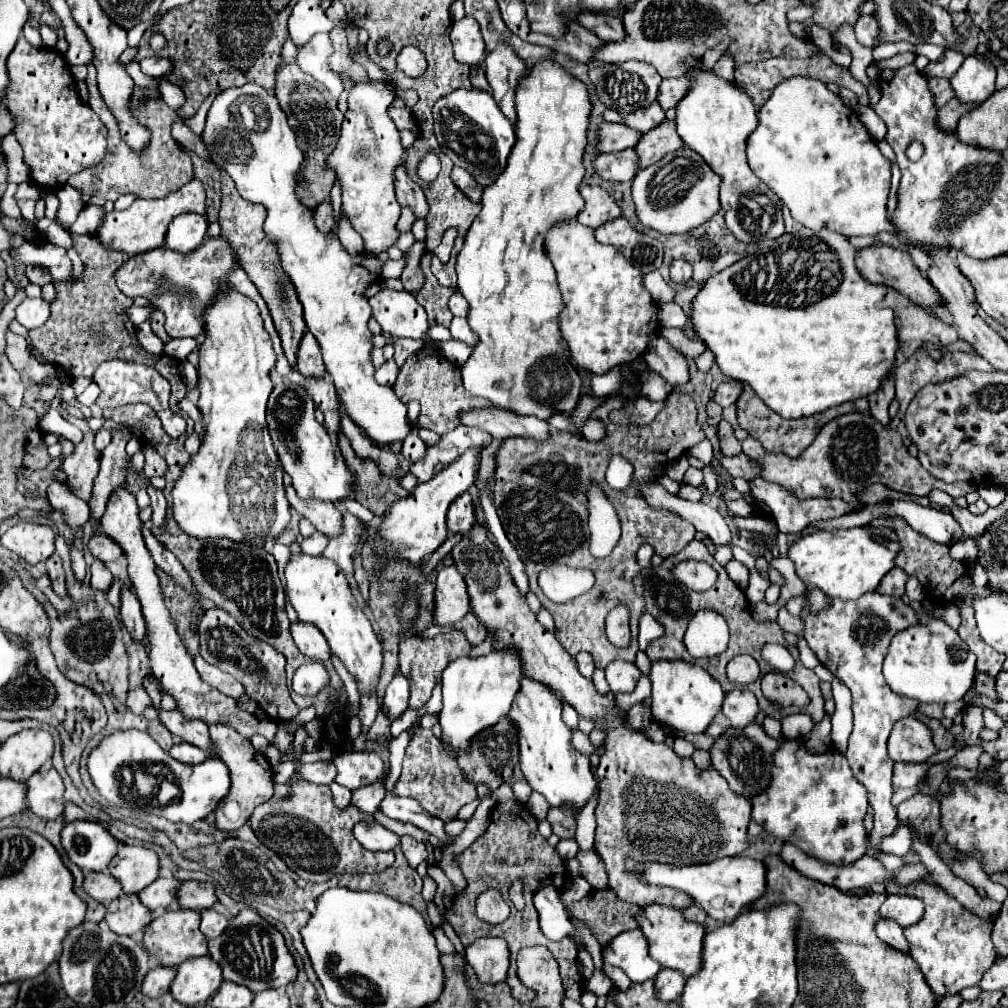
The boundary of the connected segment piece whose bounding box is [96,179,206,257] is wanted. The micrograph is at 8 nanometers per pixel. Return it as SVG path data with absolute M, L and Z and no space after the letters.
M192 179L190 183L180 187L176 193L170 193L162 199L136 199L134 205L130 205L130 209L106 213L98 227L96 237L106 249L122 251L128 257L158 249L164 245L164 237L166 237L166 229L170 221L180 213L192 213L192 211L204 213L204 199L206 199L204 185L198 179Z

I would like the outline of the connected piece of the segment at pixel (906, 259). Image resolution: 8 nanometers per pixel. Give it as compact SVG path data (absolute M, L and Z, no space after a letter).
M876 243L876 245L870 245L870 247L856 251L856 265L858 265L858 271L862 273L862 277L866 277L866 281L892 287L920 307L930 309L930 307L940 305L940 297L938 297L936 289L930 285L930 281L924 279L924 275L918 271L918 267L912 263L910 255L904 249L896 249L896 247L890 247L890 245Z

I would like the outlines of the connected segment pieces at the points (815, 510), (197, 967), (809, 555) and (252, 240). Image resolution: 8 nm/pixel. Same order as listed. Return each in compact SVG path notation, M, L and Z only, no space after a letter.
M762 477L754 479L750 483L750 487L752 487L752 497L764 501L772 509L774 521L776 521L780 533L798 535L798 533L806 531L816 521L828 521L828 519L834 519L834 517L842 517L846 513L856 513L856 511L860 511L864 507L862 503L856 505L856 507L850 507L850 505L846 505L840 499L796 499L796 497L788 497L788 491L782 489L782 485L772 485L772 483L764 481Z
M206 955L178 965L176 977L170 985L170 993L184 1007L190 1007L196 1003L204 1003L210 995L218 991L220 983L222 983L222 971Z
M854 527L802 535L788 547L788 557L794 561L796 575L806 585L822 589L832 599L858 599L868 591L876 591L882 577L894 567L898 551L900 543L892 529Z
M220 171L220 189L222 189L222 207L220 207L220 235L230 243L230 247L236 251L236 257L242 265L242 269L248 273L250 281L260 291L262 299L266 301L270 315L274 319L274 327L282 339L282 349L292 367L296 367L296 351L302 339L302 333L306 329L304 317L302 317L302 305L298 301L296 289L286 277L284 269L280 267L280 257L276 251L276 245L266 239L263 225L266 219L266 209L258 203L252 203L242 199L234 187L234 181L226 171Z

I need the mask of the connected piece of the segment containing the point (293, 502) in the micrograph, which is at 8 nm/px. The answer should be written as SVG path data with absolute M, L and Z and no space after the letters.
M286 485L286 499L292 509L296 509L302 517L306 517L320 533L328 537L336 537L340 533L342 513L328 501L302 501L292 485Z

